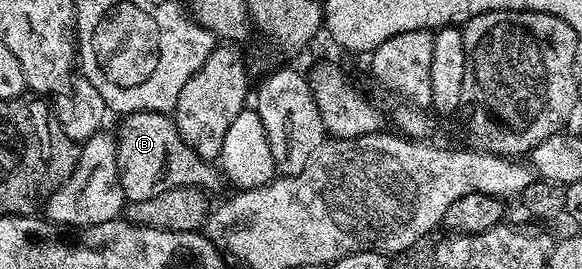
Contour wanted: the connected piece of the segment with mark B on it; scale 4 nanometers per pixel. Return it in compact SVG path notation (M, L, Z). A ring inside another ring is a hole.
M144 110L138 114L126 114L120 119L121 131L116 131L117 139L117 170L121 187L129 202L151 200L159 196L159 192L167 192L180 186L195 186L199 190L212 192L217 186L219 170L212 161L199 157L195 151L184 142L177 131L176 121L168 113L160 110Z

